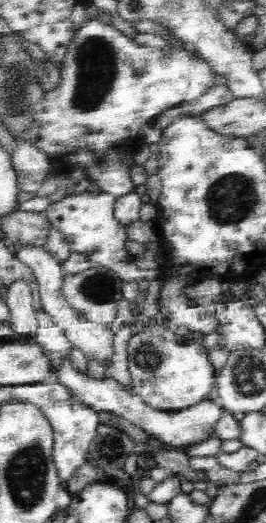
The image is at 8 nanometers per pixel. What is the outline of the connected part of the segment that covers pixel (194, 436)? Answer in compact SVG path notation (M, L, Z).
M38 307L36 316L38 326L35 341L42 347L42 352L52 358L52 374L55 376L55 381L68 388L73 398L82 402L82 405L96 412L111 412L122 417L145 431L154 443L163 444L167 447L189 448L206 441L213 434L214 426L224 410L217 400L211 401L207 399L188 410L178 411L177 413L151 409L138 395L132 390L129 391L116 379L108 377L102 378L102 380L94 380L86 370L82 372L79 368L76 368L71 361L71 342L65 335L64 329L60 328L54 322L53 316L44 311L42 307Z

